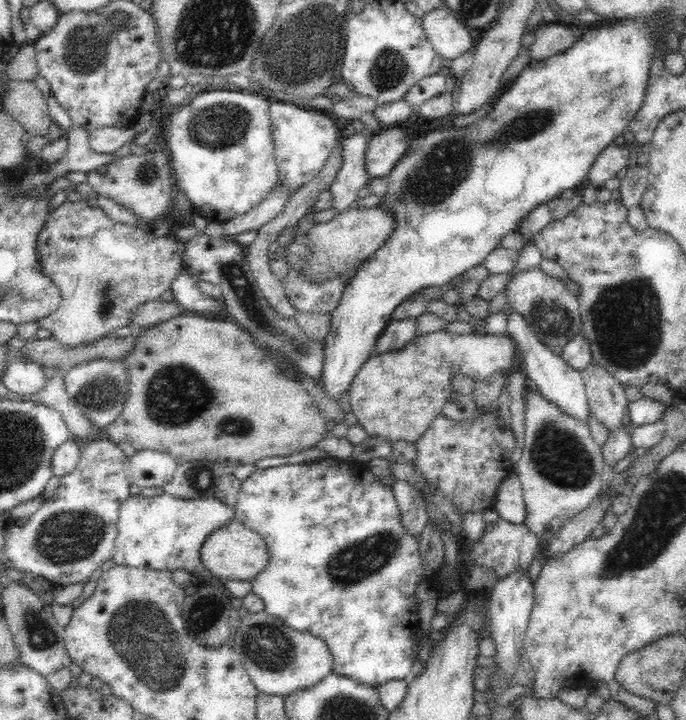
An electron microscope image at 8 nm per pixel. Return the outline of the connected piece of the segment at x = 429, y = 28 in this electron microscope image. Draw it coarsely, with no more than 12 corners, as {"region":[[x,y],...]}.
{"region":[[448,7],[422,18],[424,34],[442,58],[471,51],[467,26]]}

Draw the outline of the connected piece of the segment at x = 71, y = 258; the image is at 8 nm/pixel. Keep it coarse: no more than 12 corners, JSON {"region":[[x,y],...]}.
{"region":[[64,201],[36,238],[64,349],[132,326],[183,245]]}

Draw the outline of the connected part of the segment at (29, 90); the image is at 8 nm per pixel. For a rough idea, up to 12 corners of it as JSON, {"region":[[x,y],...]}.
{"region":[[9,80],[3,112],[29,138],[47,133],[53,120],[34,81]]}

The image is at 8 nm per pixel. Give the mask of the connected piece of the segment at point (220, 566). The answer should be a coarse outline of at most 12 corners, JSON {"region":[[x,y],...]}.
{"region":[[230,520],[202,542],[217,581],[250,581],[270,560],[260,533]]}

